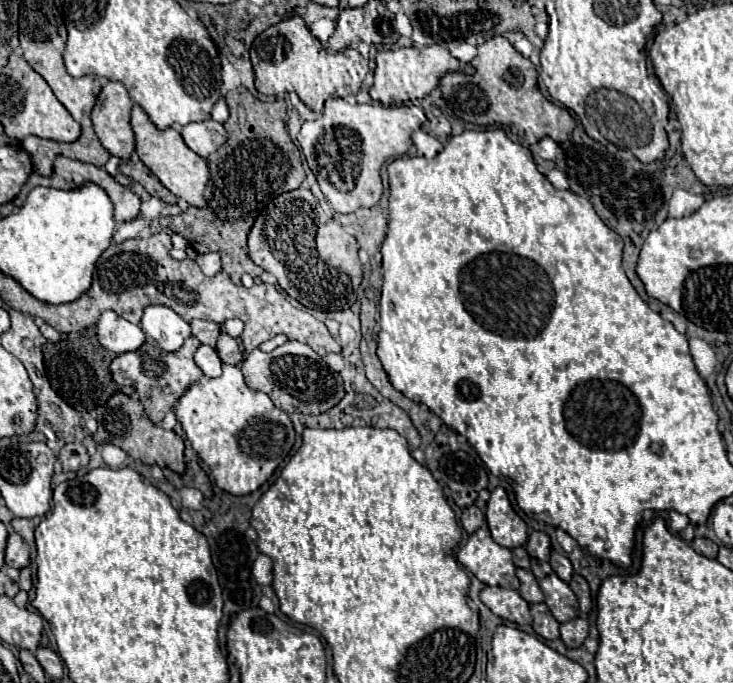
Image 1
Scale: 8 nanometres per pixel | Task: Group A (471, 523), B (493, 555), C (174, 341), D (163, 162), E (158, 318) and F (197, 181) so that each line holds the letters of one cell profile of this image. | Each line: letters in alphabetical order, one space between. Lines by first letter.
A
B
C E
D F

